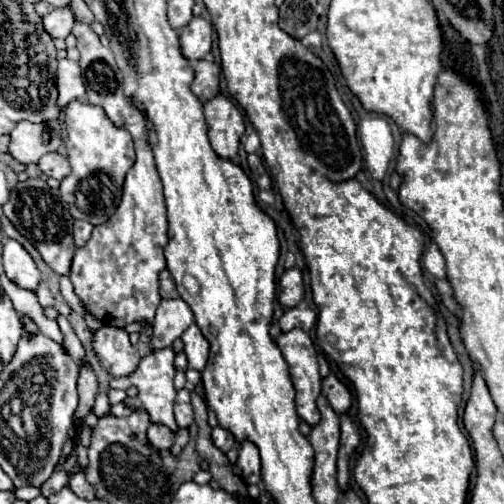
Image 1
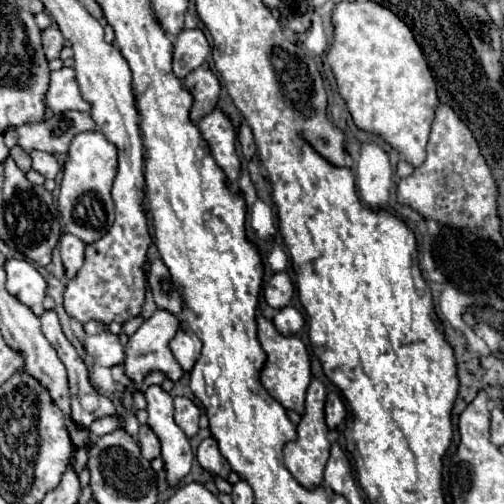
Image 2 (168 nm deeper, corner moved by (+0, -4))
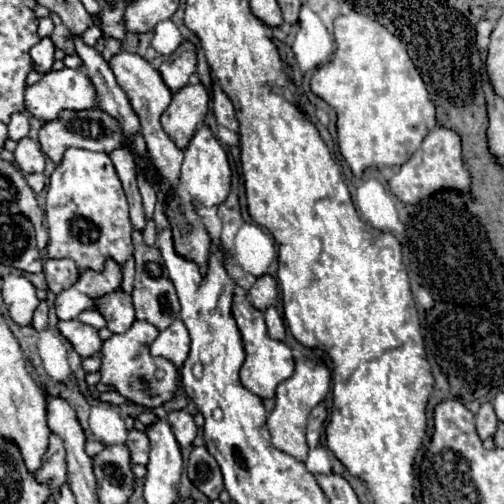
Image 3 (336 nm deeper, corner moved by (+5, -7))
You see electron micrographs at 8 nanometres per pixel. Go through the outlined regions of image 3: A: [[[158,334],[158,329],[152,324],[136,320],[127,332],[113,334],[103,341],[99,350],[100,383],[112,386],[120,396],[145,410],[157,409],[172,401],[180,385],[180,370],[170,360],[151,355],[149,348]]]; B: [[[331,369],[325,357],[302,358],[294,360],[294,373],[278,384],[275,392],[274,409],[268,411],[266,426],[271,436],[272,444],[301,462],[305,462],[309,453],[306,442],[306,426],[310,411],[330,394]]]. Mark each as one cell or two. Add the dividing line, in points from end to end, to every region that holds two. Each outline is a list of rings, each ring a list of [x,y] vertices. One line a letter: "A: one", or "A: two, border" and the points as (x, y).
A: one
B: one

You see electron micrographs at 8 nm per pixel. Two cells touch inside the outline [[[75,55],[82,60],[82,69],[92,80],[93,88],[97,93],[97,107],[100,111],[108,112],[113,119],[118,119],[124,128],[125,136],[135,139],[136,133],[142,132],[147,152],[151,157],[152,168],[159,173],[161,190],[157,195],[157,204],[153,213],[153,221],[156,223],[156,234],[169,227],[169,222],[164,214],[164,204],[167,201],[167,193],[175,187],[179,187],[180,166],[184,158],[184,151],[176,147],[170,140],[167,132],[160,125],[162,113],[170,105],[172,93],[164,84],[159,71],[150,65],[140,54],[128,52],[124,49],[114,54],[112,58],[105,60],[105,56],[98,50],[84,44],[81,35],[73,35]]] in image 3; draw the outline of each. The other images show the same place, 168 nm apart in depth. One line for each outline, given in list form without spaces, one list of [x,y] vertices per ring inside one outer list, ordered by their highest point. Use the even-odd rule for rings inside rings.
[[[73,35],[73,44],[75,55],[82,60],[83,71],[96,89],[97,107],[100,111],[108,112],[113,119],[118,119],[124,128],[125,136],[135,139],[136,133],[141,131],[140,121],[129,103],[128,96],[117,84],[105,56],[92,46],[84,44],[81,35]]]
[[[124,49],[114,54],[107,60],[108,67],[116,78],[117,84],[128,96],[129,103],[132,104],[133,111],[136,111],[137,119],[140,121],[142,135],[144,136],[147,152],[151,157],[152,168],[159,173],[161,179],[161,190],[157,195],[157,204],[153,213],[153,221],[156,223],[156,234],[169,227],[169,222],[164,214],[164,204],[167,201],[167,193],[175,187],[179,187],[180,166],[184,158],[184,151],[176,147],[176,144],[170,140],[167,132],[160,125],[162,113],[170,105],[172,93],[164,84],[159,71],[150,65],[140,54],[128,52]]]

